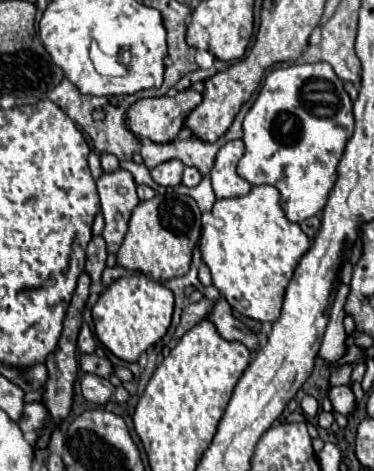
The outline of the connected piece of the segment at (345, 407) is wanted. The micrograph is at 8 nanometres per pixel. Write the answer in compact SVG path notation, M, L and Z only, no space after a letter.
M335 386L329 390L329 400L335 408L335 412L345 414L345 416L353 416L355 412L355 394L349 386Z

